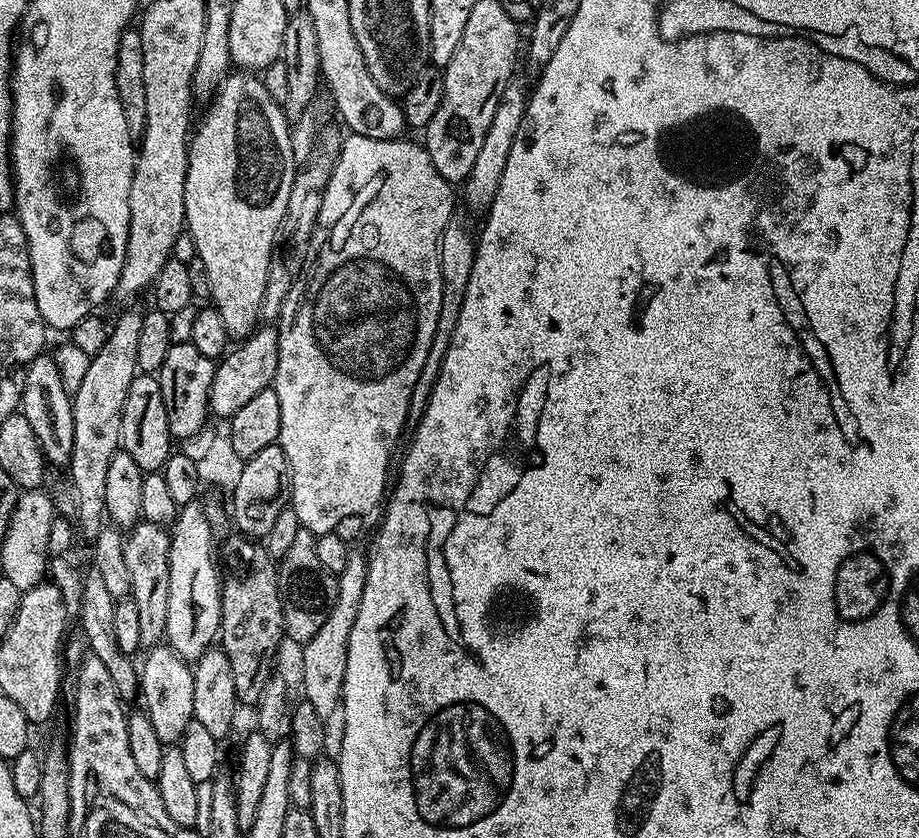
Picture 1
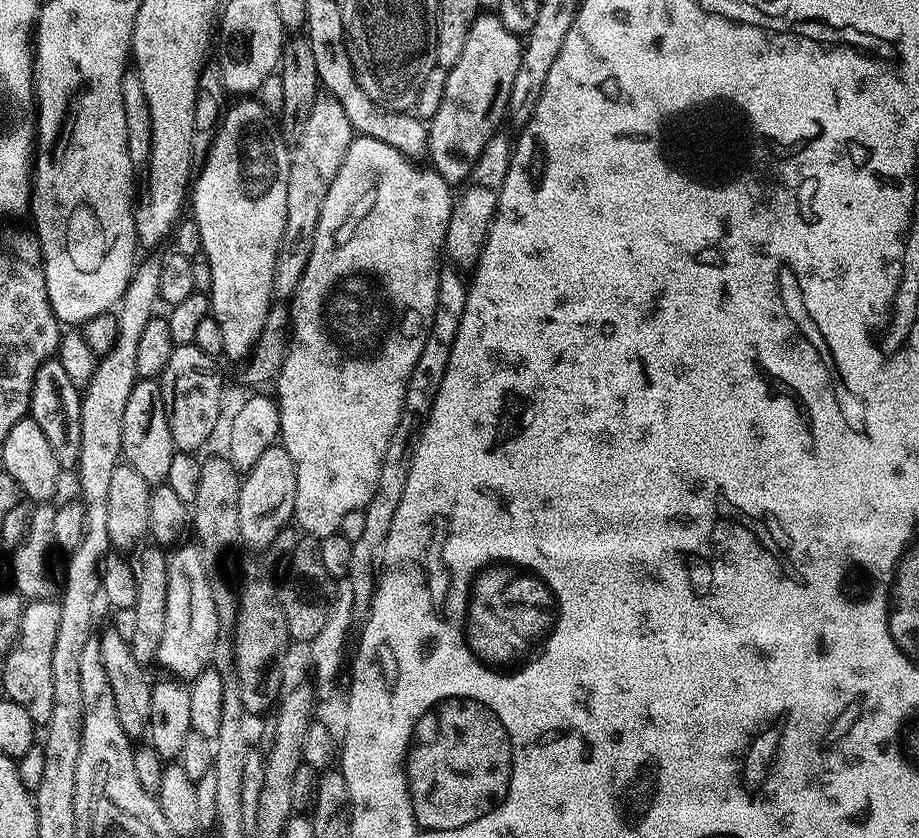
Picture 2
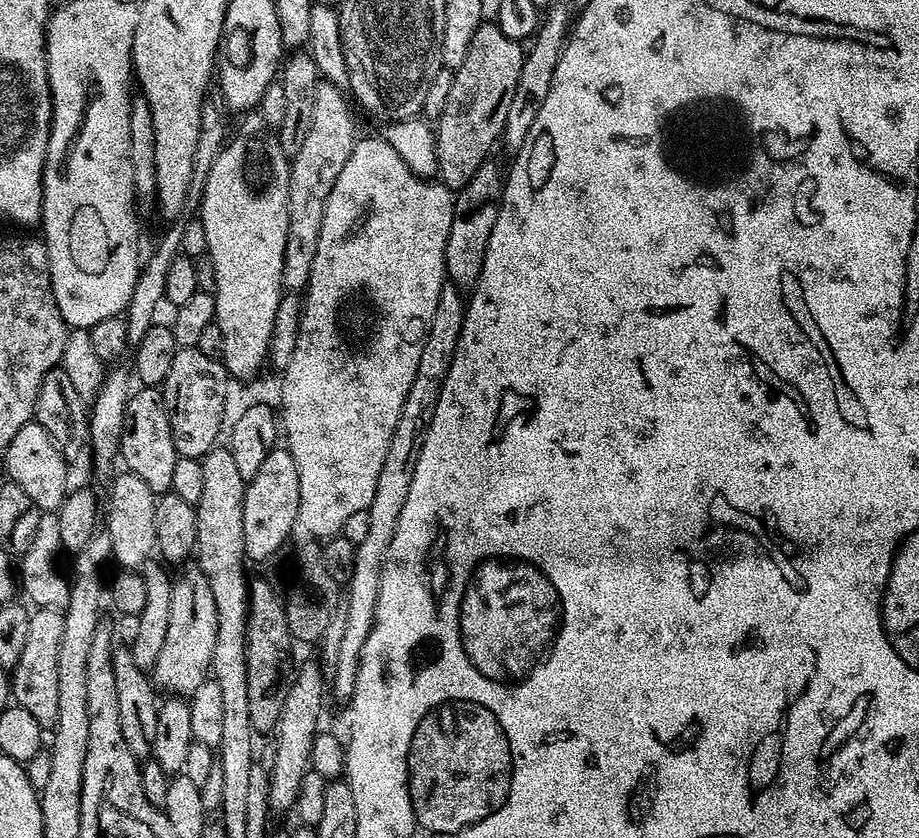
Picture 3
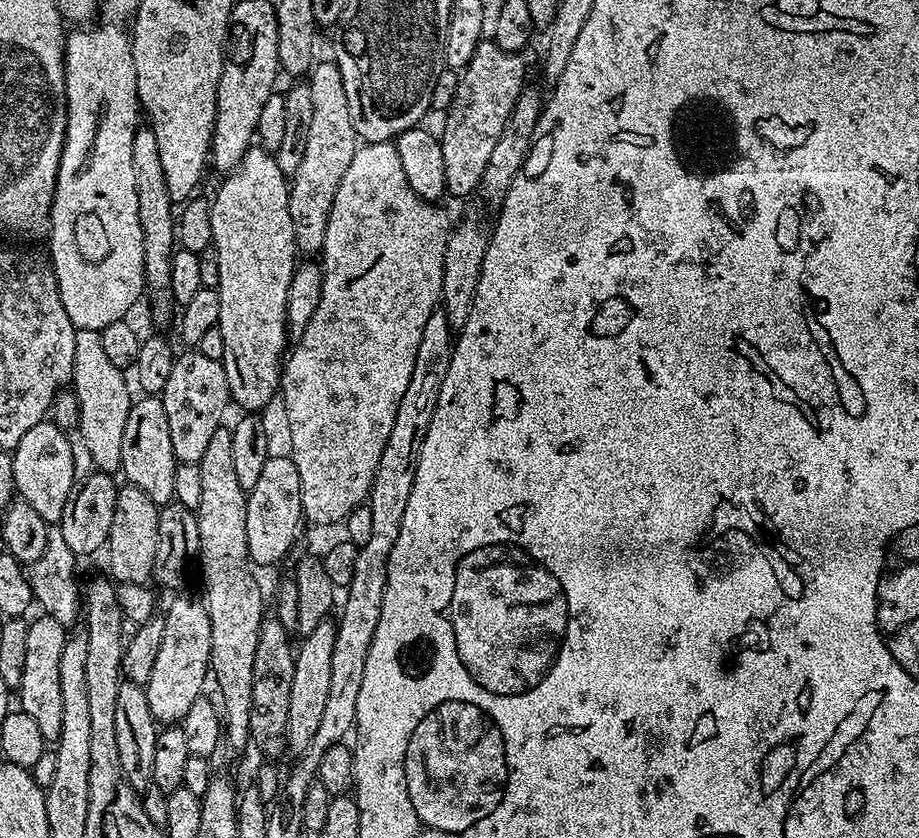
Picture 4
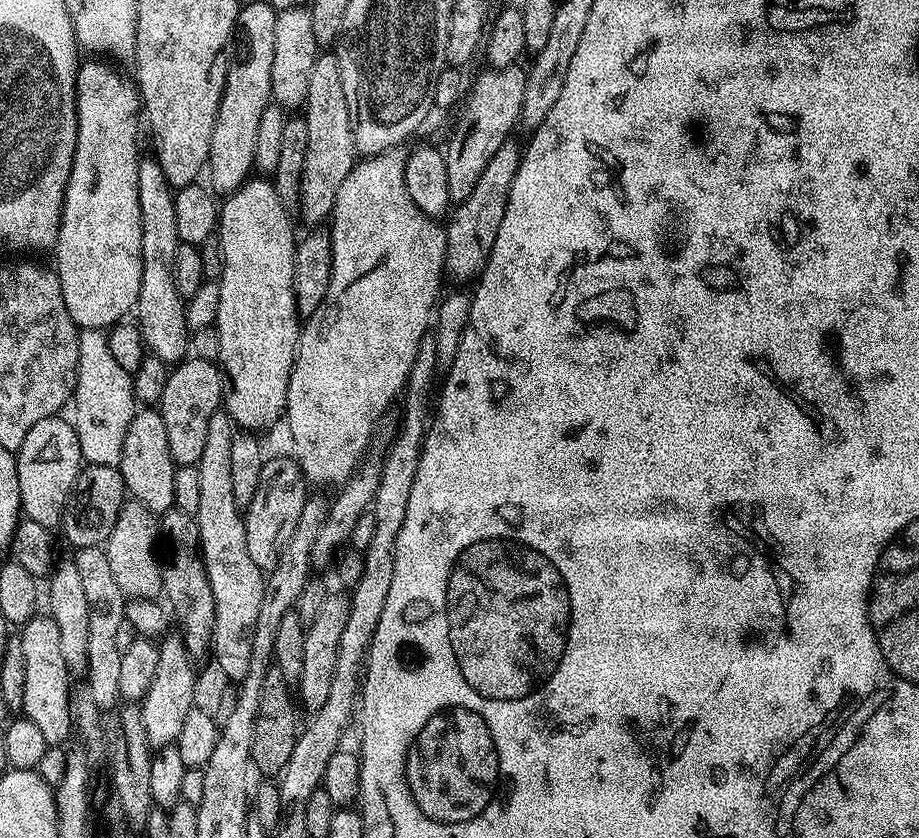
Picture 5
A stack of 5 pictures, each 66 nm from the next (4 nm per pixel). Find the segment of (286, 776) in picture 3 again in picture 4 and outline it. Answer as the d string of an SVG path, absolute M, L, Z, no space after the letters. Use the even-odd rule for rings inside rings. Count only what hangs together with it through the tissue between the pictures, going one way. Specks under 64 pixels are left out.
M329 618L318 622L314 630L303 637L300 648L295 653L294 678L290 682L290 718L286 722L287 751L299 754L310 746L310 738L322 722L322 709L326 706L326 697L330 694L330 657L334 655L336 620Z

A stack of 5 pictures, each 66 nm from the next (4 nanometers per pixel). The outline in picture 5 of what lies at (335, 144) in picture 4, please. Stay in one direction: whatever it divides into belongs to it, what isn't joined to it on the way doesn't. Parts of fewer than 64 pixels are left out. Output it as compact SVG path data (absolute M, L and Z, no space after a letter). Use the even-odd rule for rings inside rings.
M328 50L325 54L317 55L314 62L314 71L310 73L310 90L306 94L306 102L302 109L302 115L306 122L306 131L310 141L310 146L306 150L306 166L302 172L302 186L300 187L300 202L298 213L308 226L320 226L329 219L334 210L334 202L338 198L338 189L342 187L342 182L346 182L346 174L358 163L358 153L354 134L352 133L352 123L350 122L350 110L346 106L346 90L342 90L342 66L338 62L335 51Z

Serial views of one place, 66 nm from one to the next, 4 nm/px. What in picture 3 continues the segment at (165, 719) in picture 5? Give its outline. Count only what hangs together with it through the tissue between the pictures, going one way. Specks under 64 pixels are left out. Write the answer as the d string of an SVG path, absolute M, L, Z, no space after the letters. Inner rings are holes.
M184 566L172 582L170 598L170 626L166 626L166 642L158 662L150 670L151 679L161 693L176 698L191 697L204 680L209 679L214 658L214 646L218 638L218 610L214 610L214 596L210 594L210 582L199 566Z

